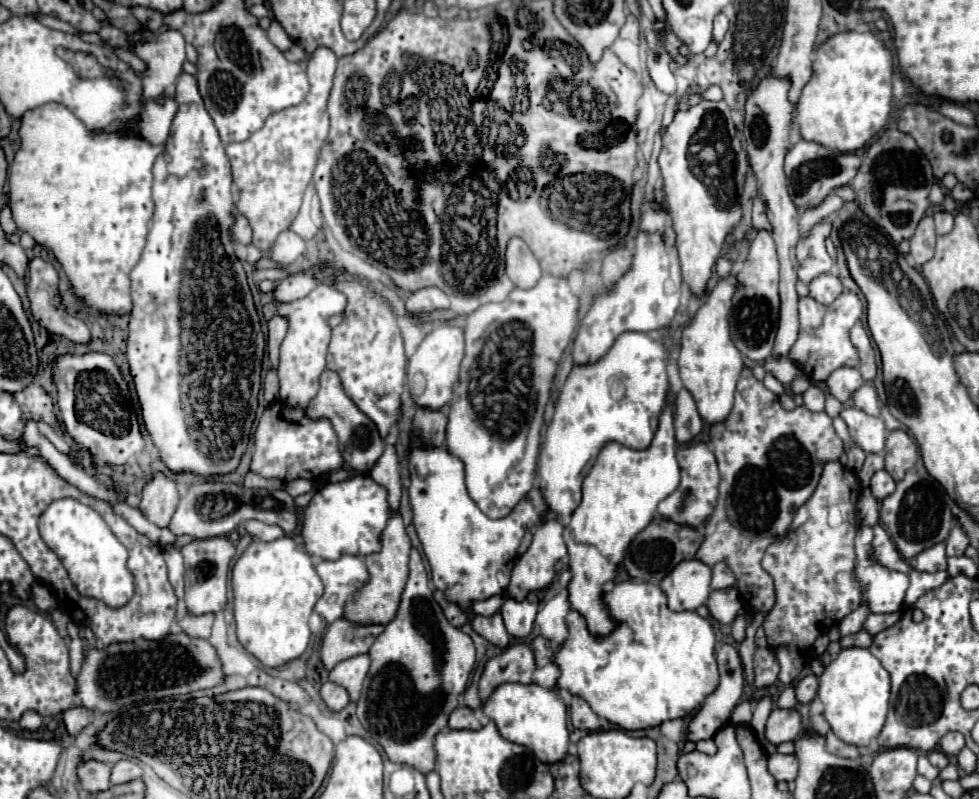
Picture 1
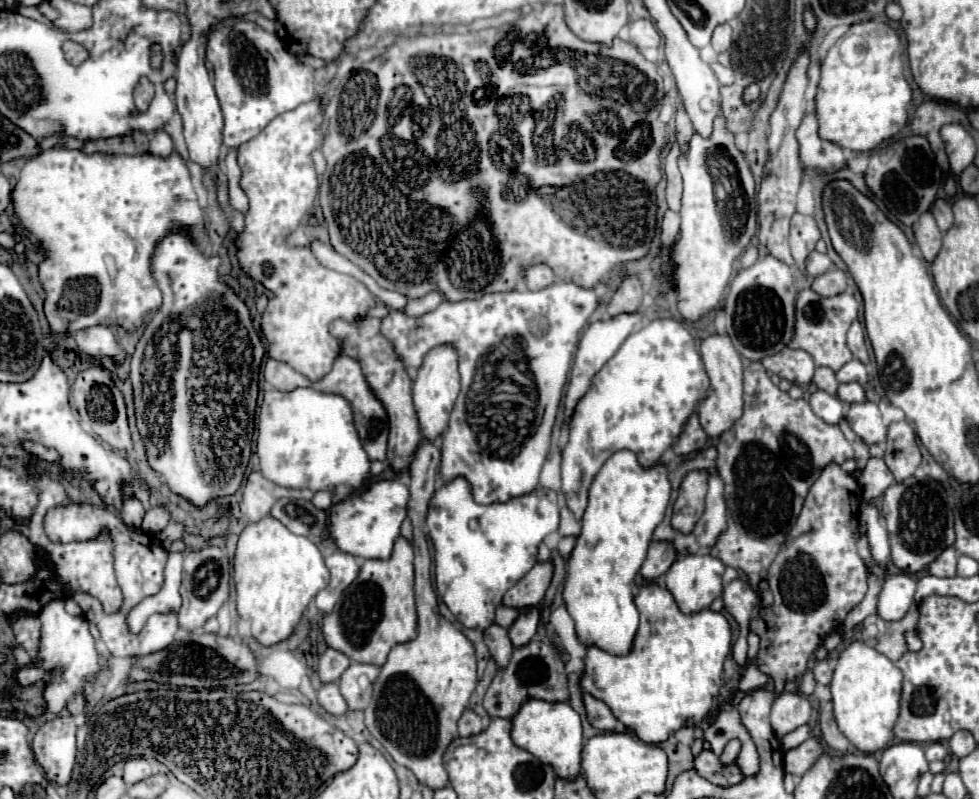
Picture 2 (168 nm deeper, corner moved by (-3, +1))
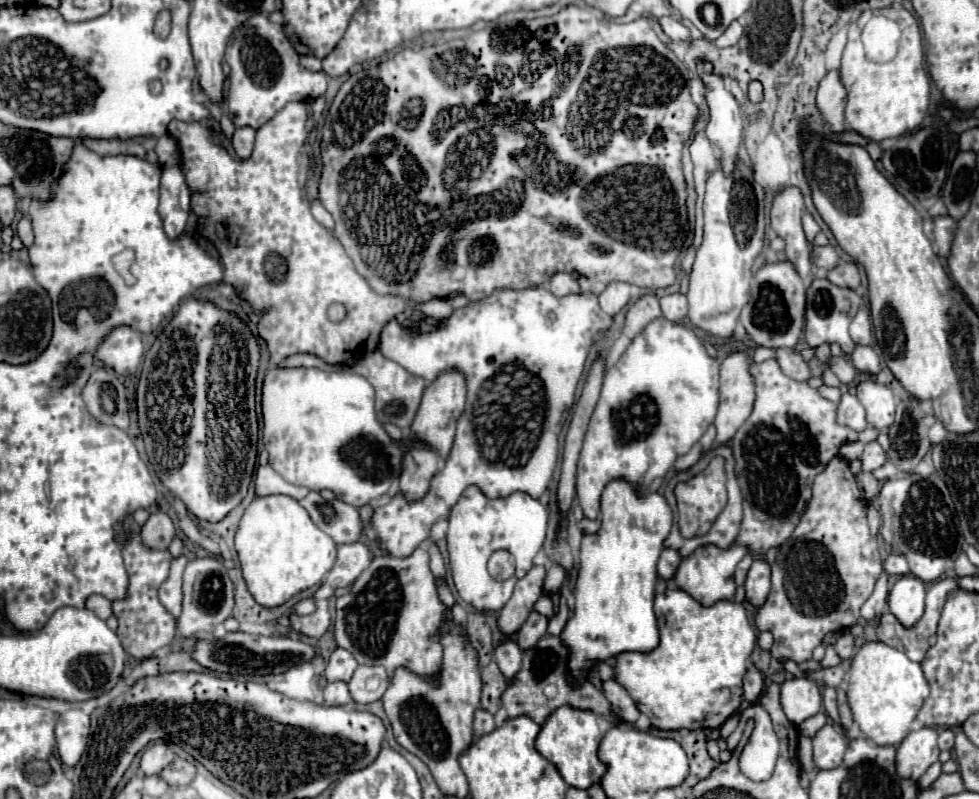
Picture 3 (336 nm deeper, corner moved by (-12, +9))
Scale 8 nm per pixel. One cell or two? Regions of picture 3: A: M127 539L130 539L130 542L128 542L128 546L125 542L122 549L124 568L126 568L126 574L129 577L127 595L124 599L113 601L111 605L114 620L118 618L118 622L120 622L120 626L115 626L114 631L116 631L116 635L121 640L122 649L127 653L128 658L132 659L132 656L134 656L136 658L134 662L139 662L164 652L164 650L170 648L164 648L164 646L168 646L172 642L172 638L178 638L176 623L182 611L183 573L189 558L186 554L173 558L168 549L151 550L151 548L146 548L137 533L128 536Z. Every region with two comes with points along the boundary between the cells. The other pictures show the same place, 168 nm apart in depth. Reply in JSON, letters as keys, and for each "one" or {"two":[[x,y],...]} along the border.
{"A":{"two":[[173,558],[168,574],[159,586],[157,596],[163,606],[176,619]]}}

